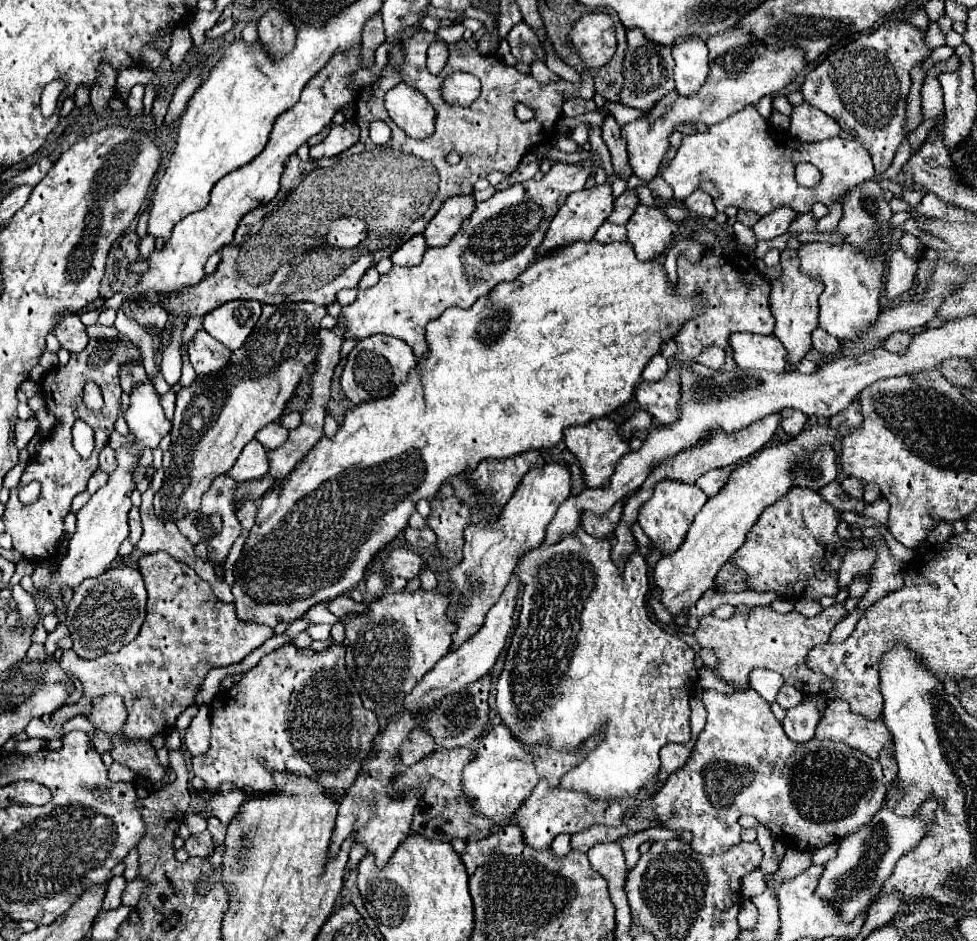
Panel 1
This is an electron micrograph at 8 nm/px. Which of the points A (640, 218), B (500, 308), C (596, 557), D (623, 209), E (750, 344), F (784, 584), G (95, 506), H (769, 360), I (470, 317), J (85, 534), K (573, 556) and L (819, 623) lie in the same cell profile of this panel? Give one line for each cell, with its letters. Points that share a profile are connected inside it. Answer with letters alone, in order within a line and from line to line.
A
B I
C K
D
E H
F
G J
L

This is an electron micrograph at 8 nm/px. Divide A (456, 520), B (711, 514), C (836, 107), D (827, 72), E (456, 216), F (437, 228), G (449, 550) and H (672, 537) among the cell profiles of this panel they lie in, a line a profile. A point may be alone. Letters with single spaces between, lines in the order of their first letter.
A G
B
C D
E F
H

